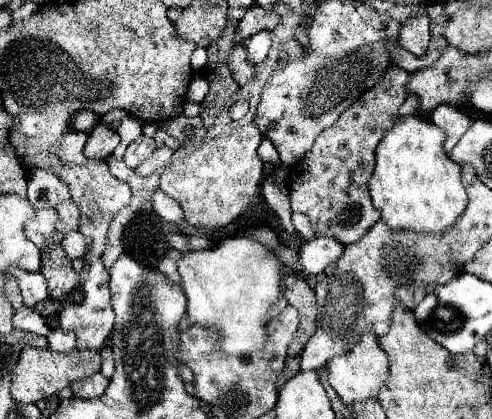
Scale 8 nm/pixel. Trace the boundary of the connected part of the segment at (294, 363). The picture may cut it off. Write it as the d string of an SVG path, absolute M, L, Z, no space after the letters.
M296 273L286 275L282 279L282 293L288 299L288 303L294 305L300 313L300 325L294 339L290 341L284 369L284 377L292 379L300 371L300 351L316 331L316 297L308 283Z

